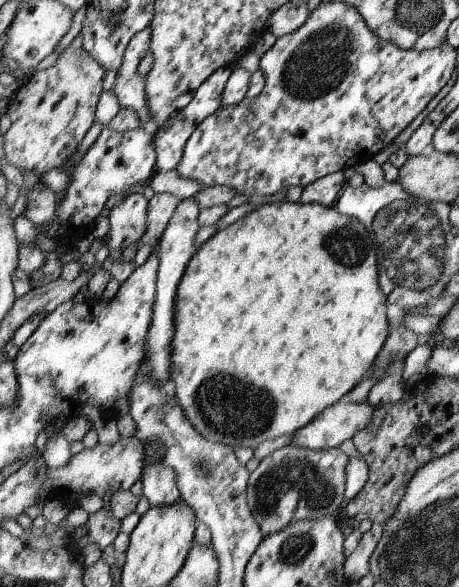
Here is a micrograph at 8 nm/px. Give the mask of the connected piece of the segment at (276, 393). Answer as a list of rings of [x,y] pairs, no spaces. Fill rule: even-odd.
[[[284,198],[282,201],[277,201],[271,204],[265,204],[260,208],[254,209],[244,217],[239,218],[224,230],[219,229],[210,237],[200,248],[195,252],[195,256],[191,258],[190,264],[187,266],[186,273],[183,274],[182,280],[179,282],[178,294],[175,296],[175,334],[171,342],[171,378],[170,388],[176,402],[183,408],[183,411],[190,419],[192,426],[205,439],[210,442],[224,443],[230,446],[250,447],[255,449],[258,444],[262,444],[264,440],[274,440],[278,436],[290,435],[297,430],[305,427],[309,422],[315,420],[324,409],[335,405],[342,398],[346,398],[346,392],[350,392],[365,374],[372,368],[376,357],[386,339],[388,338],[388,320],[386,320],[386,297],[383,290],[379,287],[379,263],[378,263],[378,248],[375,246],[375,238],[372,232],[367,229],[356,217],[349,217],[340,211],[337,211],[334,206],[327,207],[318,203],[293,203]]]

